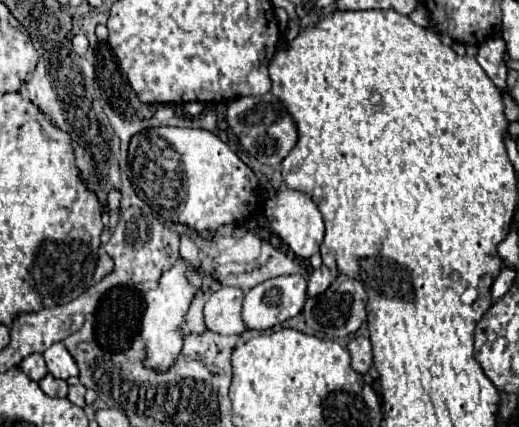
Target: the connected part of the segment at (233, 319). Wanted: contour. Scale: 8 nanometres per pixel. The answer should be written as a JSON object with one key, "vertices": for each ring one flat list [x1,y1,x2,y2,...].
{"vertices":[[224,286,208,296,204,306,204,322,208,330,218,334,244,334,248,328,242,320,242,300,246,292,236,286]]}

